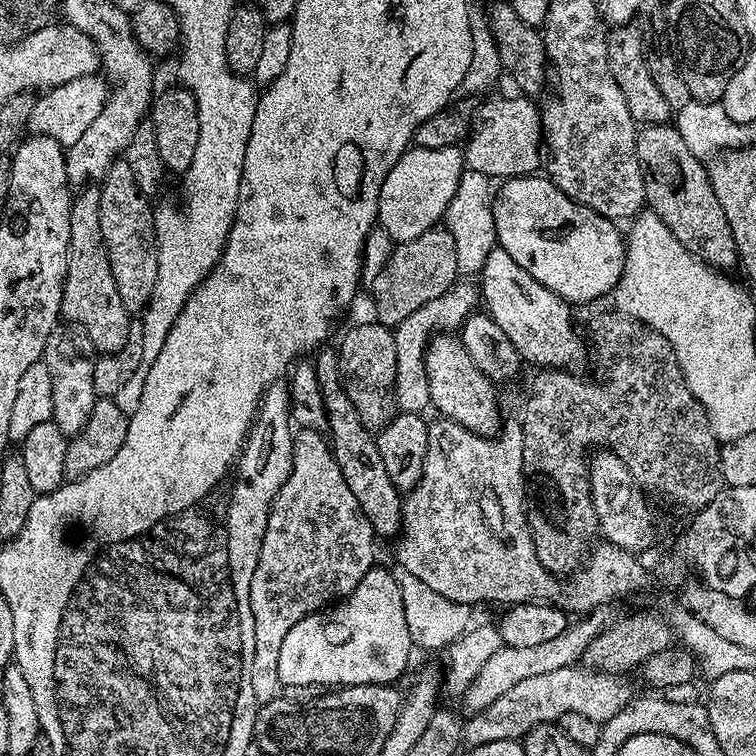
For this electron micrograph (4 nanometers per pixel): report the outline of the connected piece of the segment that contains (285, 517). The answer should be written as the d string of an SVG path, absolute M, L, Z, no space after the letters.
M300 428L292 438L292 469L282 490L278 490L278 494L274 498L272 509L268 512L258 566L254 566L254 574L250 578L250 610L254 614L254 662L250 662L250 683L254 689L257 705L268 704L269 701L275 700L281 695L282 685L278 678L278 654L282 650L282 638L286 638L290 626L302 622L302 618L306 618L311 612L321 611L333 602L339 602L345 596L349 596L354 590L354 586L358 586L358 582L362 582L365 574L377 563L376 543L378 543L376 531L370 526L366 514L362 514L362 510L358 506L358 498L354 498L354 494L350 494L350 486L346 486L346 478L342 478L342 470L338 470L338 462L334 458L325 433L315 432L309 428Z

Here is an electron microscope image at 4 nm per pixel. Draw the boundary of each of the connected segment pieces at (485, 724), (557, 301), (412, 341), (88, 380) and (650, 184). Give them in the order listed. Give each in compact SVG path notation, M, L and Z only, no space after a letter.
M573 666L562 670L553 670L547 674L537 674L526 678L523 682L518 682L518 686L506 690L486 710L471 713L470 718L463 721L463 743L467 747L482 746L486 742L506 742L507 740L523 741L524 735L530 729L539 724L555 724L562 714L582 714L594 722L604 724L614 714L625 711L632 700L632 688L627 684L623 675L616 675L610 672L594 672L591 668L583 666Z
M495 246L486 255L485 264L478 273L478 291L487 316L498 324L517 348L521 361L537 364L537 369L563 368L576 370L586 356L586 344L572 325L572 312L568 301L546 290L506 250Z
M462 280L452 285L452 288L444 295L439 295L426 305L420 306L418 310L404 318L400 324L393 329L395 334L395 349L397 351L396 374L394 386L394 400L397 409L403 412L425 411L431 405L429 398L429 382L426 378L424 368L424 354L431 338L439 332L454 332L463 325L460 321L460 312L464 308L471 311L477 309L477 305L472 302L472 294L477 291L477 287L469 281Z
M60 322L52 329L50 338L46 338L46 346L42 363L50 370L50 386L54 386L53 419L77 420L83 426L90 418L91 411L98 399L94 390L94 366L97 358L96 348L91 344L85 329L71 323Z
M671 123L645 124L636 133L636 157L640 163L640 173L644 175L644 198L647 207L682 242L682 246L692 256L704 264L717 270L732 270L736 268L738 257L736 255L736 243L734 234L730 230L730 222L726 218L726 210L722 210L722 202L714 194L712 180L708 176L705 161L696 156L686 142L682 142L682 134Z

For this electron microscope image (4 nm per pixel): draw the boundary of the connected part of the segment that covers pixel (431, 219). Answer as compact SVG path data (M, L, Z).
M409 147L402 158L394 162L382 182L378 198L379 227L384 228L396 244L410 242L418 238L418 234L426 234L426 230L437 227L445 219L445 212L465 169L464 153L459 147L436 150Z

